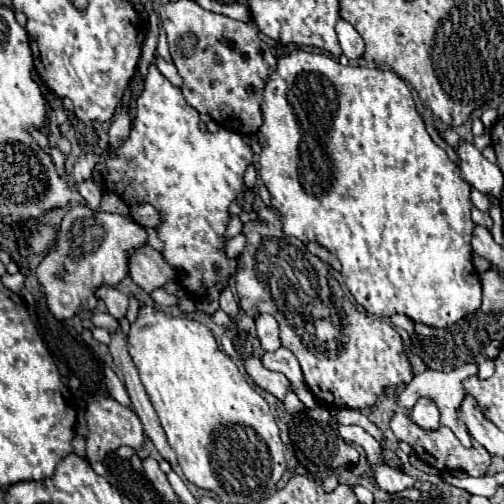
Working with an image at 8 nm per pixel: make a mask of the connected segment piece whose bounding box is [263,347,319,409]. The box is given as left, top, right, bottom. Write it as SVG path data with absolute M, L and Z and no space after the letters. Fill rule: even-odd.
M279 347L273 353L265 353L263 355L263 365L271 371L281 371L289 379L293 393L305 403L307 409L317 409L319 407L319 401L313 397L313 393L307 389L307 385L303 381L303 371L301 371L301 365L299 365L297 357L289 349Z

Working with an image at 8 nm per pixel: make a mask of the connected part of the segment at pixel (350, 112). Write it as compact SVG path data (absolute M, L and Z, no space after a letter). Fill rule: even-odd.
M293 51L281 55L277 59L277 67L269 73L269 79L263 89L263 125L257 133L261 155L259 155L259 173L265 187L271 193L271 207L279 215L283 223L283 233L287 237L297 237L303 243L315 241L327 247L337 259L341 261L343 281L349 287L355 301L365 307L369 313L377 317L391 317L395 313L407 315L415 323L423 323L429 327L449 327L465 317L469 311L477 311L481 305L481 283L479 275L475 275L475 267L471 263L471 191L469 183L461 179L459 167L447 157L447 153L433 143L429 133L425 131L425 123L421 115L415 111L415 103L407 85L393 73L383 69L369 69L369 67L351 67L341 65L337 59L327 57L325 53L307 53L307 51Z

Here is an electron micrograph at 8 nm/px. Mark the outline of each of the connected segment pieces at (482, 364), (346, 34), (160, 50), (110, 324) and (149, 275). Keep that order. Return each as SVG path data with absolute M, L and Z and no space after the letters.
M482 358L479 362L478 362L478 377L480 379L487 379L490 378L493 373L494 373L494 361L492 359L488 359L488 358Z
M339 21L337 27L337 37L339 37L339 43L341 43L341 49L343 49L343 55L347 59L359 59L363 55L363 39L361 35L347 23L347 21Z
M162 28L160 29L160 32L159 32L156 52L167 62L173 63L170 56L169 48L168 48L167 36L165 31Z
M95 311L93 317L91 317L91 323L93 323L93 327L103 327L103 329L107 329L107 331L113 331L113 329L119 327L119 321L113 319L113 317L111 317L109 313L105 313L105 311Z
M149 245L133 251L129 275L147 293L151 293L167 283L177 283L175 269L171 269L171 265L167 265L167 261L163 261L163 255Z

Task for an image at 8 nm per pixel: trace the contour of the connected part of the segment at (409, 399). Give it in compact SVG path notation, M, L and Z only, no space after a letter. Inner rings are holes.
M463 365L463 367L459 367L459 369L453 369L451 373L427 369L425 373L413 377L411 383L405 385L405 389L401 389L401 391L395 395L395 401L397 401L399 407L411 409L419 397L431 397L431 399L437 403L439 411L441 411L441 423L447 425L447 427L455 433L455 437L461 441L463 447L471 447L471 435L469 435L469 431L465 431L465 429L459 425L459 419L457 419L457 407L461 405L461 401L463 401L463 397L465 397L463 381L465 381L467 377L475 375L475 373L477 373L477 365Z

